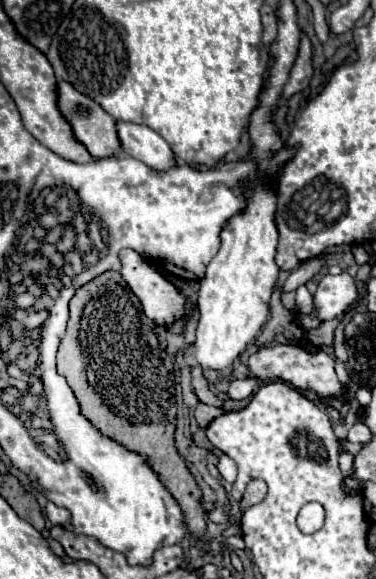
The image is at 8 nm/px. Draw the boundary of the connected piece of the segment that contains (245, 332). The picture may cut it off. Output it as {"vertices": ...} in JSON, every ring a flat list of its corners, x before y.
{"vertices":[[268,182,252,184,248,186,246,198,246,210,230,218,224,226,220,252,208,264,206,276,200,280,200,320,192,348,198,364,208,370,228,368,246,350,246,346,256,340,256,334,268,320,268,302,278,280,278,266,274,262,278,246,278,230,274,224,274,188]]}

